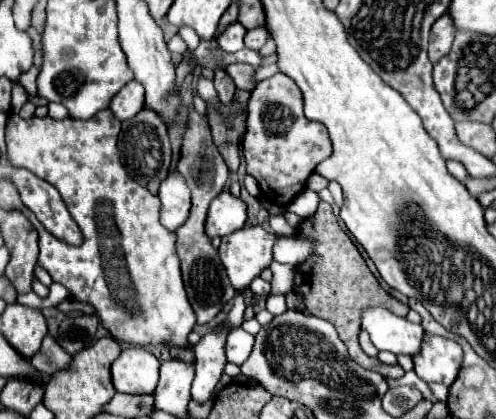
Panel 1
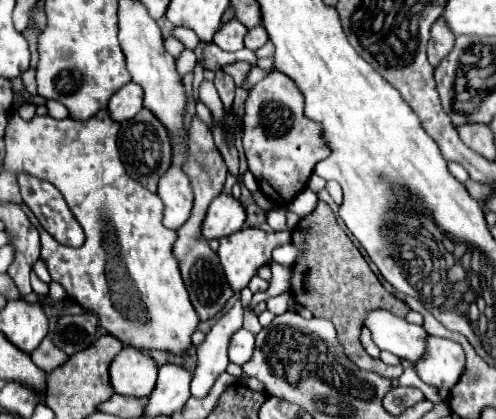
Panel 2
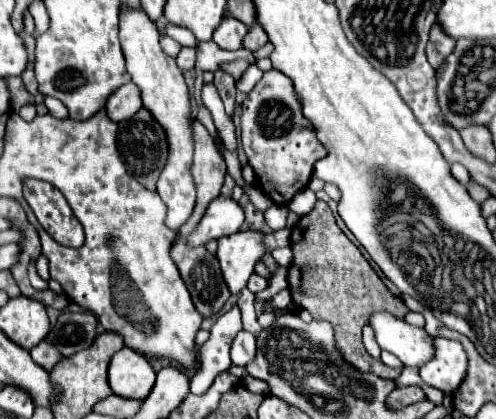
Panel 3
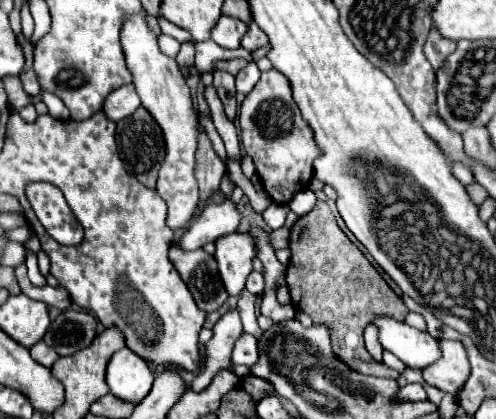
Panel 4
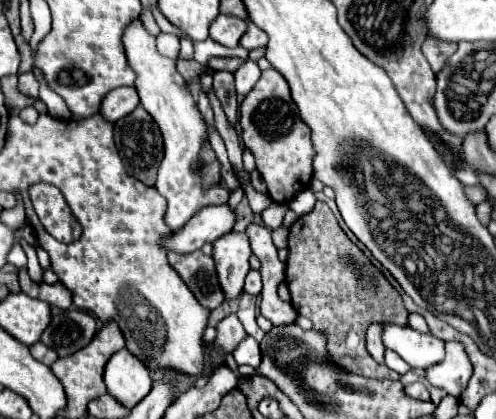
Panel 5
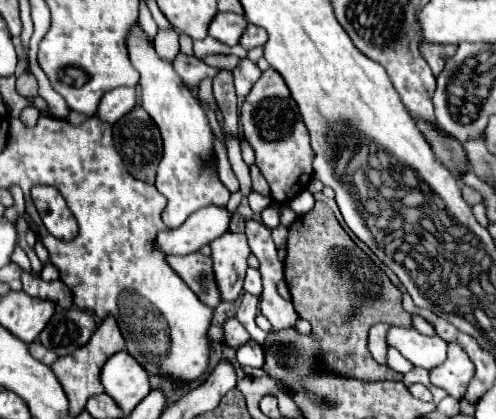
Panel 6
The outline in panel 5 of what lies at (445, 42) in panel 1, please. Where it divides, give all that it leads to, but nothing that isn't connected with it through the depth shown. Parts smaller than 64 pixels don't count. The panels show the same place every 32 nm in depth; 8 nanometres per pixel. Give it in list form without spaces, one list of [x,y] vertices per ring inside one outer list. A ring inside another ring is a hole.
[[[426,40],[422,44],[422,52],[424,52],[426,60],[430,62],[434,74],[438,74],[444,68],[448,56],[452,56],[452,52],[456,52],[456,44],[442,44],[436,40]]]

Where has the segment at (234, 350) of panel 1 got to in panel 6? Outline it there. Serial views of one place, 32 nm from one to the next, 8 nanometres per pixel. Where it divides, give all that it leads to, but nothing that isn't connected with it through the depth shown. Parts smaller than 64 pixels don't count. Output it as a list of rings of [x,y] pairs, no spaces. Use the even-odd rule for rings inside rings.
[[[250,340],[248,344],[240,346],[236,352],[236,362],[240,366],[252,366],[252,368],[262,368],[264,364],[264,348]]]

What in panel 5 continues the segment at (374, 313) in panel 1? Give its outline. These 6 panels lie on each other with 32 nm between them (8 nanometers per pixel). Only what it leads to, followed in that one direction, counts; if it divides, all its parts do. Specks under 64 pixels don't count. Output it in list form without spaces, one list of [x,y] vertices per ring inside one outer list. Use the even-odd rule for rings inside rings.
[[[384,326],[386,348],[400,354],[412,368],[430,368],[444,360],[444,340],[432,334],[420,334],[410,326]]]

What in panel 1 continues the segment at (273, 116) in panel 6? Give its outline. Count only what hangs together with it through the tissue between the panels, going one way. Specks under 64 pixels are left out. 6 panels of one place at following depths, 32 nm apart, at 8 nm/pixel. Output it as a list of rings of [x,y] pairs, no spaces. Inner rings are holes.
[[[282,72],[258,82],[252,90],[242,146],[248,174],[258,180],[262,196],[278,206],[290,204],[290,200],[306,188],[306,180],[314,172],[316,164],[332,154],[324,126],[304,116],[300,90],[294,80]]]

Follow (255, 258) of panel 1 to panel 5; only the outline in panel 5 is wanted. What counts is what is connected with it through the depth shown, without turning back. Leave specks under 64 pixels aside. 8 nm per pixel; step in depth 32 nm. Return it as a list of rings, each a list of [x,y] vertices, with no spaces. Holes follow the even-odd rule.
[[[280,226],[280,228],[277,228],[272,231],[273,243],[276,246],[276,248],[279,249],[287,248],[288,235],[289,229],[286,228],[285,226]],[[228,232],[220,236],[212,246],[214,246],[212,258],[216,264],[216,274],[222,292],[226,300],[238,298],[242,294],[244,278],[250,270],[248,258],[252,256],[252,250],[248,244],[248,236],[238,232]]]

